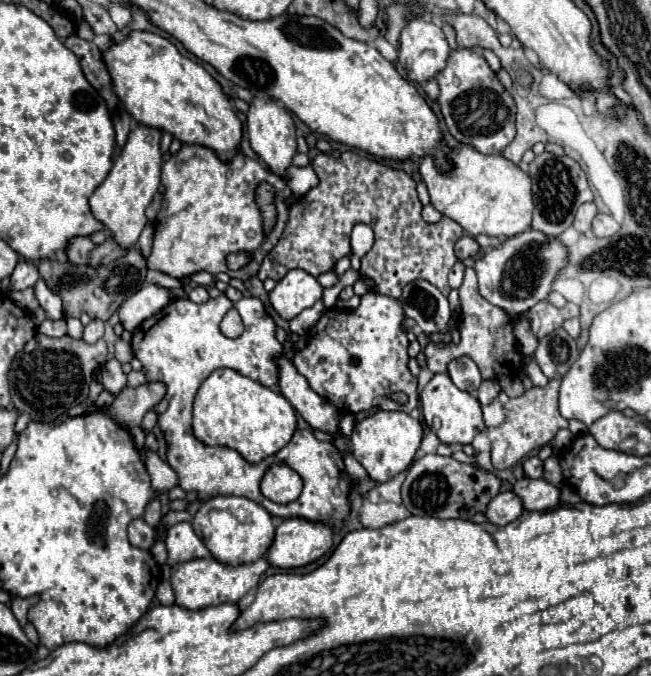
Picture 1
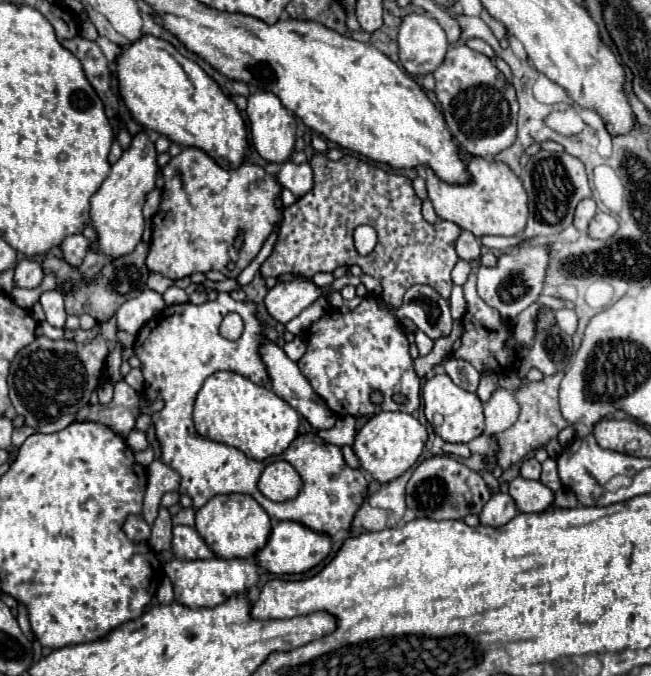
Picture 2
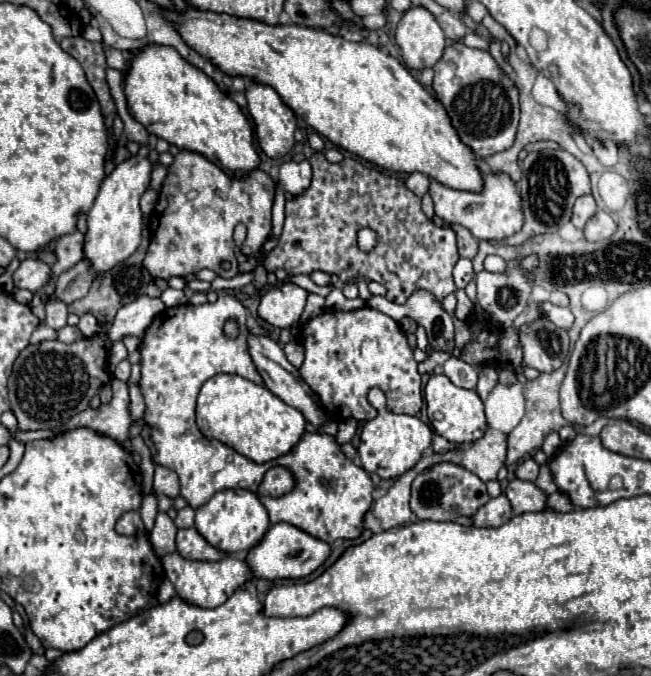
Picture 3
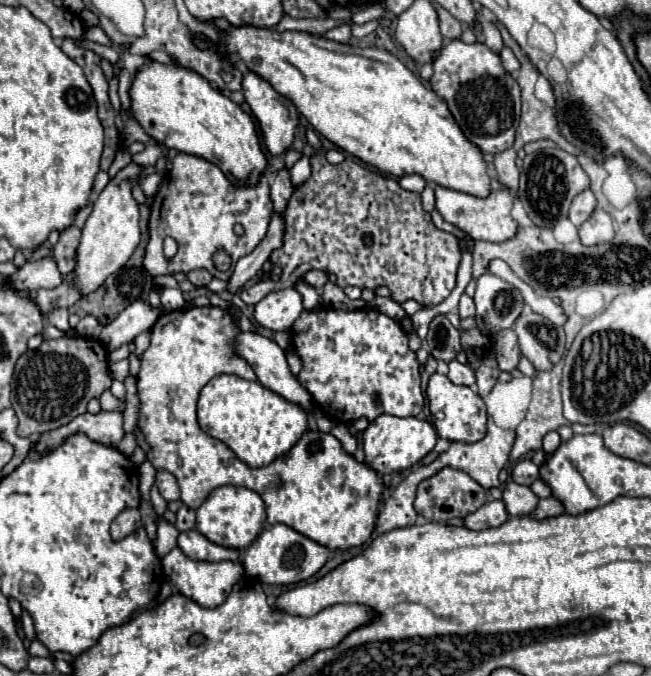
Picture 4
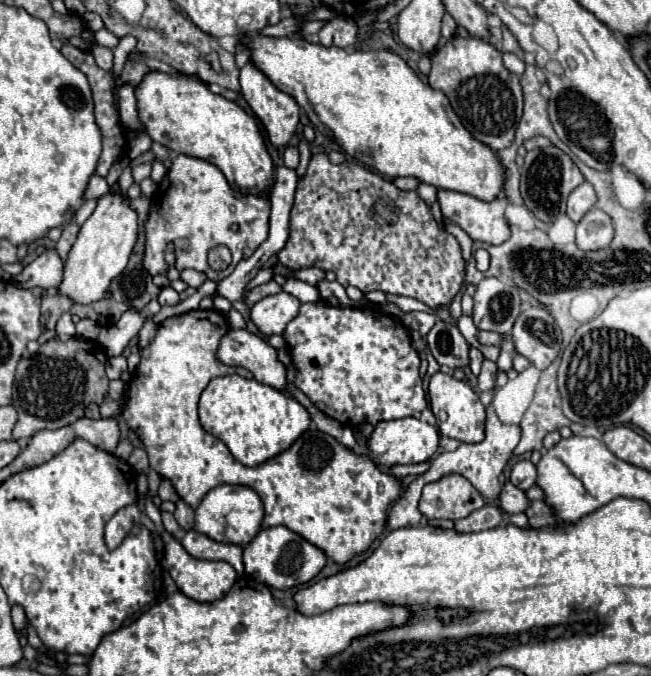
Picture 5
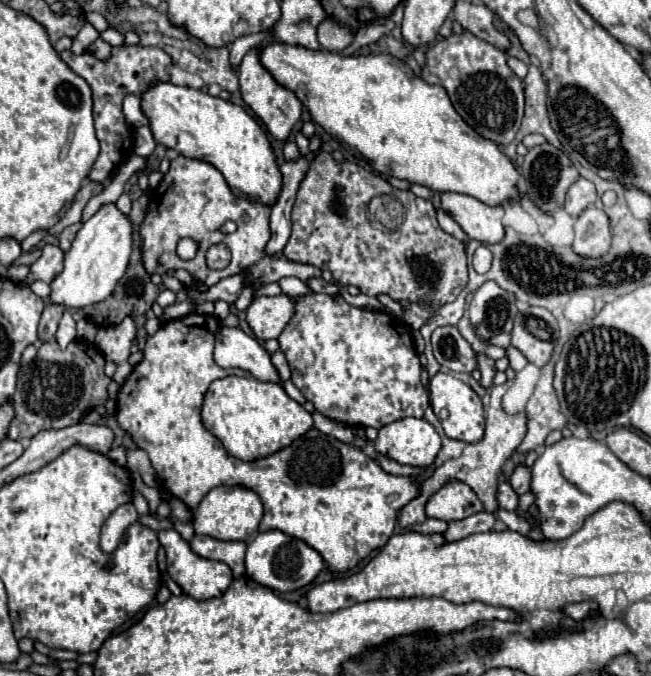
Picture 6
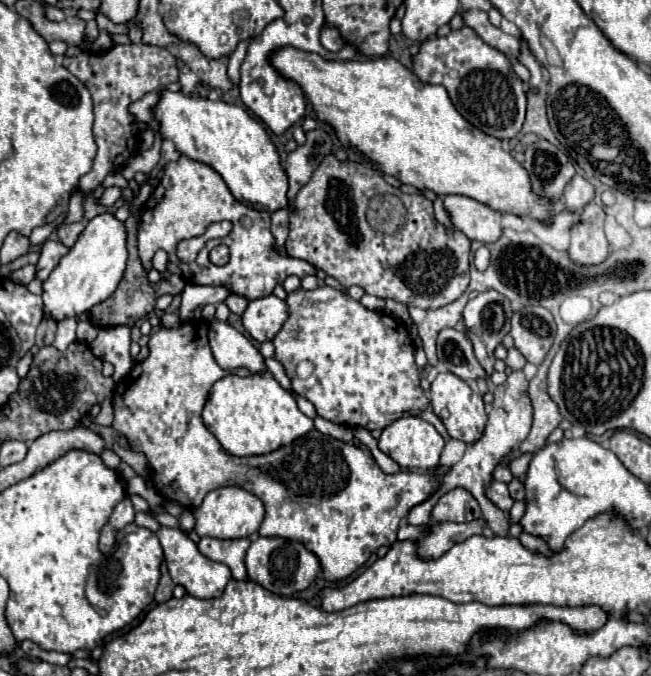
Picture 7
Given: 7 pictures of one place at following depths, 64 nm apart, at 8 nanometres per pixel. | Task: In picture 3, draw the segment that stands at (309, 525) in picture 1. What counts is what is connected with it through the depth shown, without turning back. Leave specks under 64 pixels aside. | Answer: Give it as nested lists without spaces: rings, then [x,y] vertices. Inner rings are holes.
[[[278,522],[274,526],[270,526],[270,530],[260,540],[260,544],[250,550],[248,564],[252,566],[252,570],[258,578],[266,578],[266,580],[304,578],[304,576],[312,574],[318,566],[322,566],[328,556],[330,556],[330,546],[324,540],[310,536],[308,532],[304,532],[292,524]]]

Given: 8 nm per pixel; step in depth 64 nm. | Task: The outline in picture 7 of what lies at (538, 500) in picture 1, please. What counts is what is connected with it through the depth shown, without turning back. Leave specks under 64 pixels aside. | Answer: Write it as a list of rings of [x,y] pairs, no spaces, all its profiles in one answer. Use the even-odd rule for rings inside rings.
[[[492,482],[492,484],[488,486],[486,494],[488,494],[488,498],[490,498],[500,510],[504,510],[504,512],[508,512],[508,510],[512,508],[512,504],[514,504],[514,500],[512,500],[512,496],[510,496],[510,492],[508,492],[508,486],[506,486],[504,482]]]

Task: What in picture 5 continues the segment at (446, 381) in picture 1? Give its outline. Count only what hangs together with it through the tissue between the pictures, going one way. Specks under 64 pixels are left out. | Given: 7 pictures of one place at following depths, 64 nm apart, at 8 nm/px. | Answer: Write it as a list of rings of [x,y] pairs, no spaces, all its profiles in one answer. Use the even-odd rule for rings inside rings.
[[[436,372],[428,384],[428,396],[430,396],[430,408],[439,420],[438,430],[442,436],[454,438],[458,442],[482,442],[484,440],[486,408],[468,382],[456,380],[450,374]]]

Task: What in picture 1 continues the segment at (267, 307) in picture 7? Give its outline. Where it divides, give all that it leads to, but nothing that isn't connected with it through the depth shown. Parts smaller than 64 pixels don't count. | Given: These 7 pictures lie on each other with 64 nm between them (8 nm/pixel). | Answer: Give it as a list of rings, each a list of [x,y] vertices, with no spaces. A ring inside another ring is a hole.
[[[296,268],[290,270],[270,292],[270,304],[282,318],[292,320],[302,310],[314,306],[322,298],[322,290],[324,288],[312,274]]]

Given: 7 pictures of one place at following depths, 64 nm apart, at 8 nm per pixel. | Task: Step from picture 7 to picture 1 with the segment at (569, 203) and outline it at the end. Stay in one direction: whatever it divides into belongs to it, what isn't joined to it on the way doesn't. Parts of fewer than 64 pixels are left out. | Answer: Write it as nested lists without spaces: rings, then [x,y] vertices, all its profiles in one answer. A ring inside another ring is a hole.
[[[588,202],[588,204],[582,204],[580,208],[578,208],[578,212],[576,212],[576,218],[574,218],[574,228],[578,230],[578,232],[582,232],[582,234],[586,234],[586,232],[590,232],[590,224],[592,224],[592,218],[596,216],[596,204],[594,202]]]

